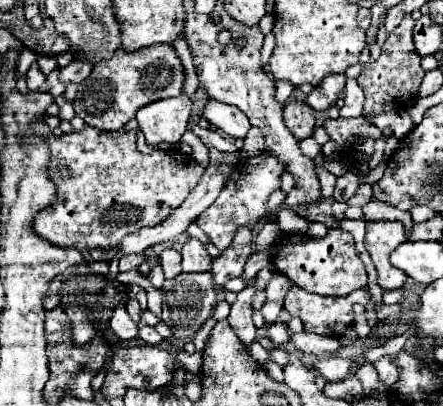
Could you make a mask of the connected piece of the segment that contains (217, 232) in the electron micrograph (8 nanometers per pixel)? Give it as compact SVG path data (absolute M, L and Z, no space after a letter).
M264 152L264 154L248 158L246 162L258 162L258 166L252 166L250 176L244 176L240 170L236 170L228 178L228 182L226 182L224 190L220 192L218 200L200 214L200 222L196 220L196 224L208 234L208 238L212 240L212 244L218 250L226 250L230 246L230 242L234 238L234 232L238 228L242 228L242 226L256 228L256 224L266 216L266 202L268 202L270 194L280 190L280 174L282 174L284 166L278 162L278 158Z

